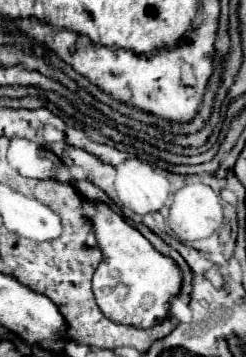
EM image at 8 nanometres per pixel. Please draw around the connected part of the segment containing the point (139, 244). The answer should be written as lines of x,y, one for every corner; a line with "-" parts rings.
96,203
92,207
94,207
92,223
94,223
98,247
104,253
104,259
98,265
98,269
94,273
94,279
92,279
92,289
94,289
94,297
96,297
96,303
98,303
100,311
114,323
132,325
132,327
140,327
140,329
150,329
150,327
166,321
168,315
170,315
172,299
176,299
182,291
182,271
180,271
180,267
168,255
162,255
160,251
156,251
154,245
138,229
128,225
126,219
122,215
114,213
108,205

